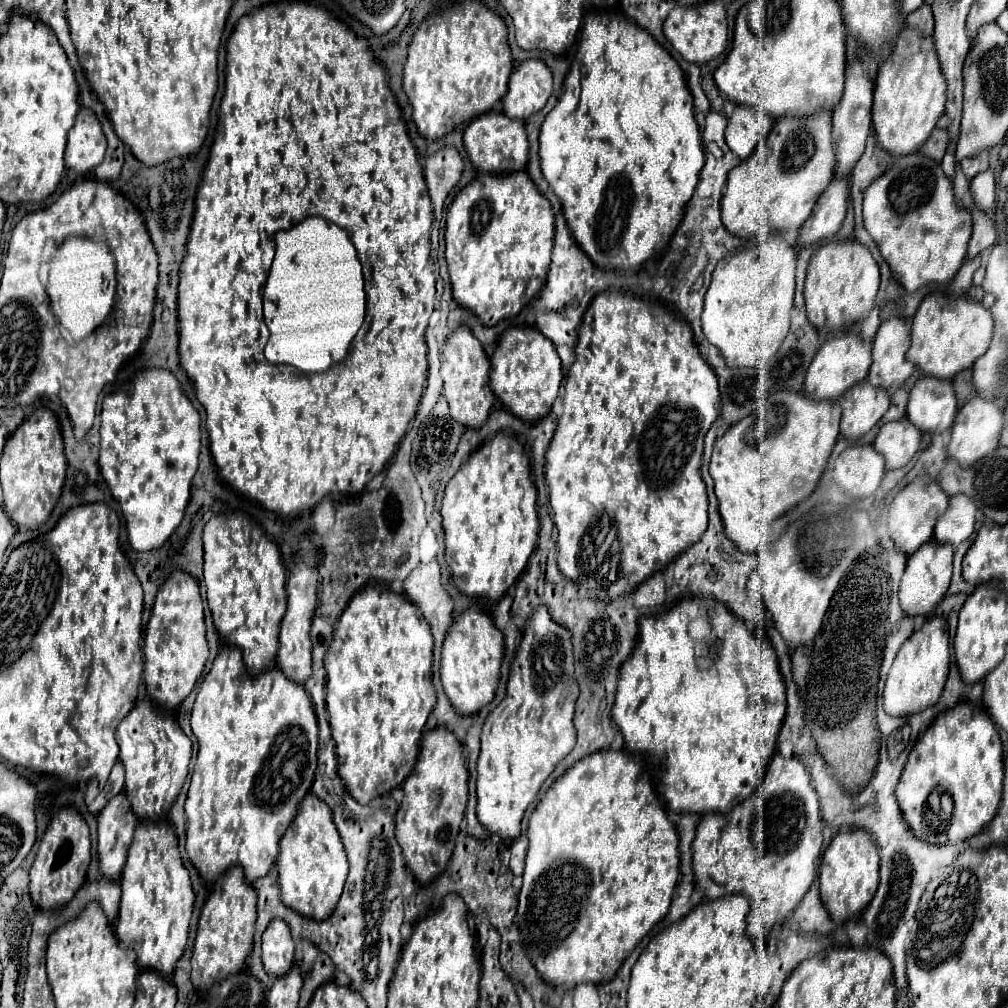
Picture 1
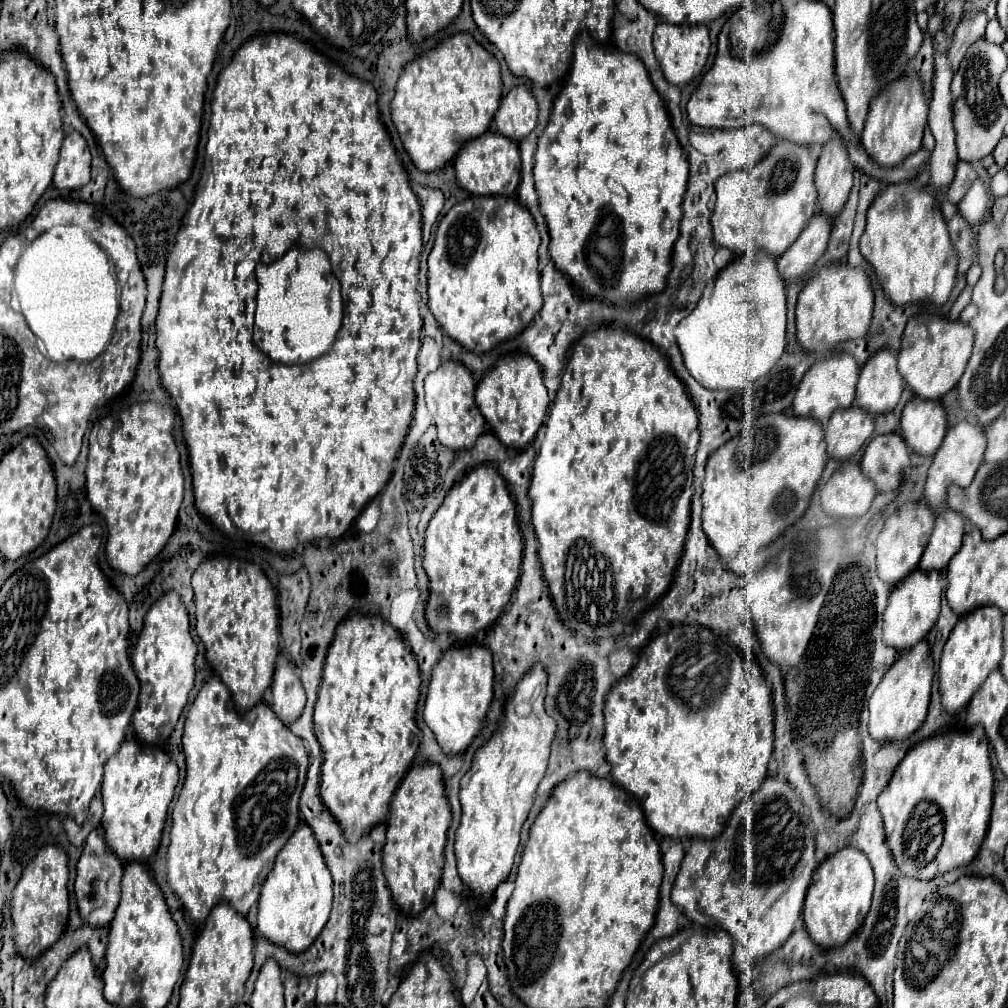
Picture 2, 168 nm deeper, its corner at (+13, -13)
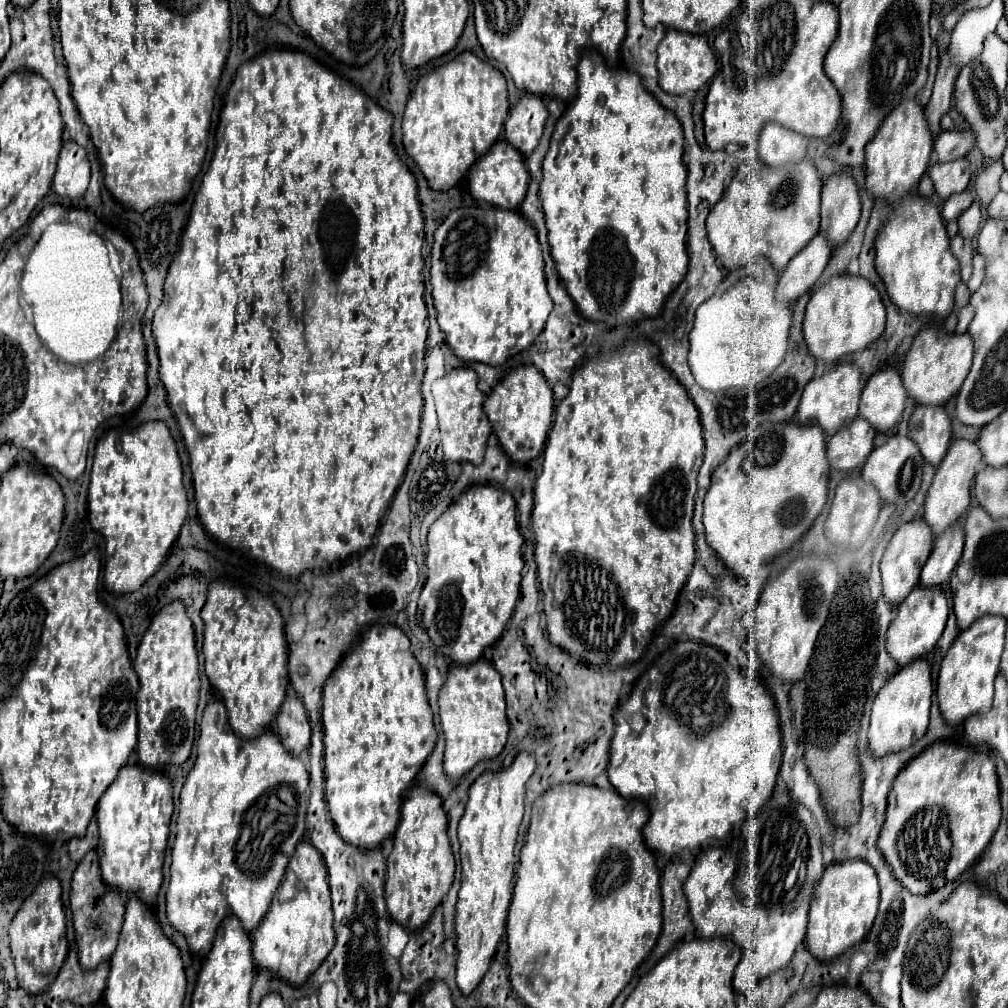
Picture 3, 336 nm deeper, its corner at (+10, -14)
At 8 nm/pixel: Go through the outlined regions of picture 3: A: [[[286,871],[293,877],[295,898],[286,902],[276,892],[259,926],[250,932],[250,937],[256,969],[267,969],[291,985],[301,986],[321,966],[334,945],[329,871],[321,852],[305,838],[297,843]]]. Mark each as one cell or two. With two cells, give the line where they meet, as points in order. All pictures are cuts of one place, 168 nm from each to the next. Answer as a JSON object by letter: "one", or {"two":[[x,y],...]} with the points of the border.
{"A":"one"}

